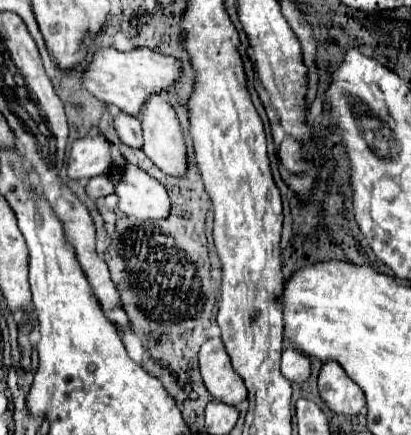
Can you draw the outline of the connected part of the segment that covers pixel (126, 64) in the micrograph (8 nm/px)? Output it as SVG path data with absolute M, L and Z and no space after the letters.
M115 48L99 50L91 66L83 74L83 86L101 102L115 104L125 114L139 116L143 104L151 94L167 92L181 78L181 64L173 56L153 52L149 48L135 48L133 52L119 52Z

